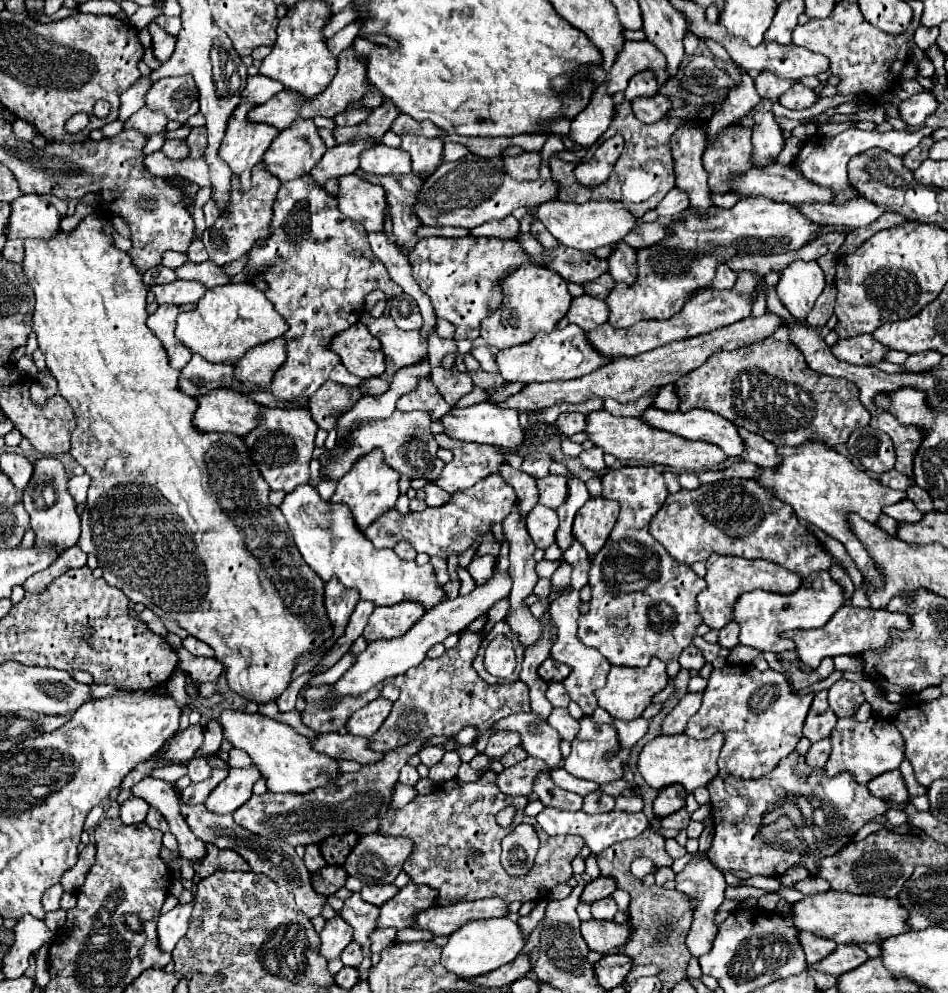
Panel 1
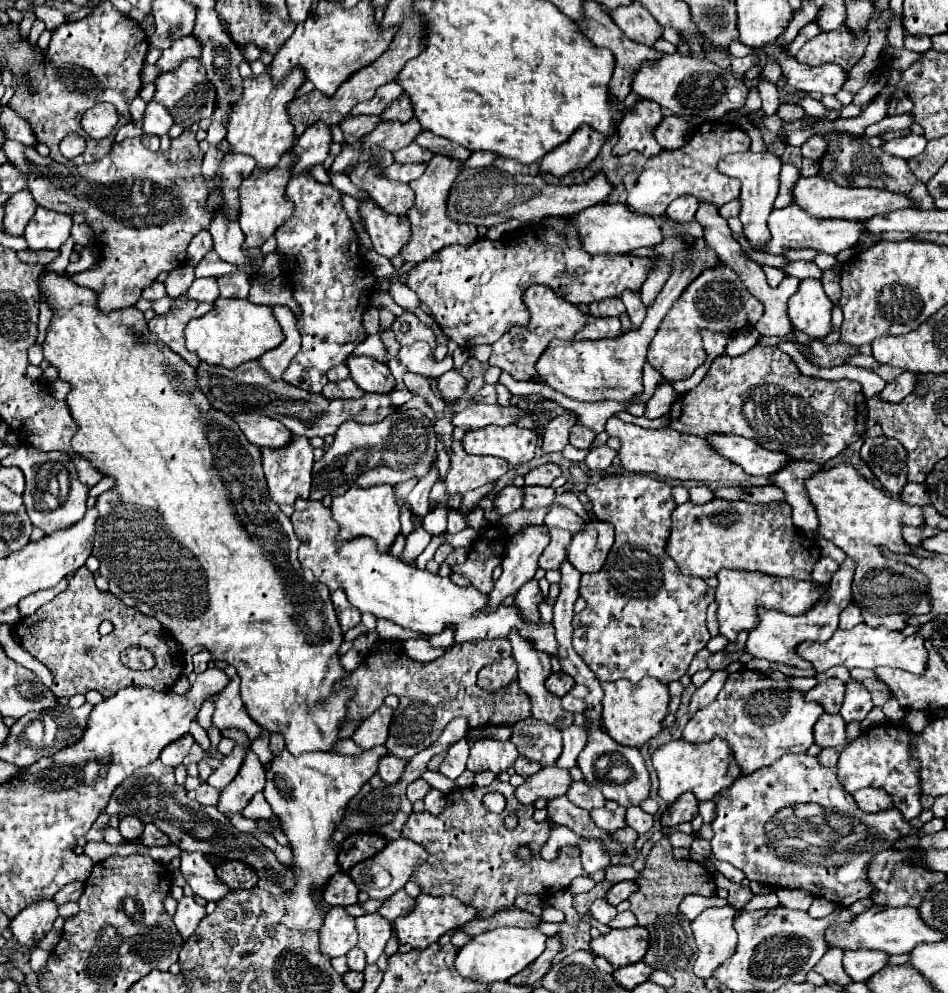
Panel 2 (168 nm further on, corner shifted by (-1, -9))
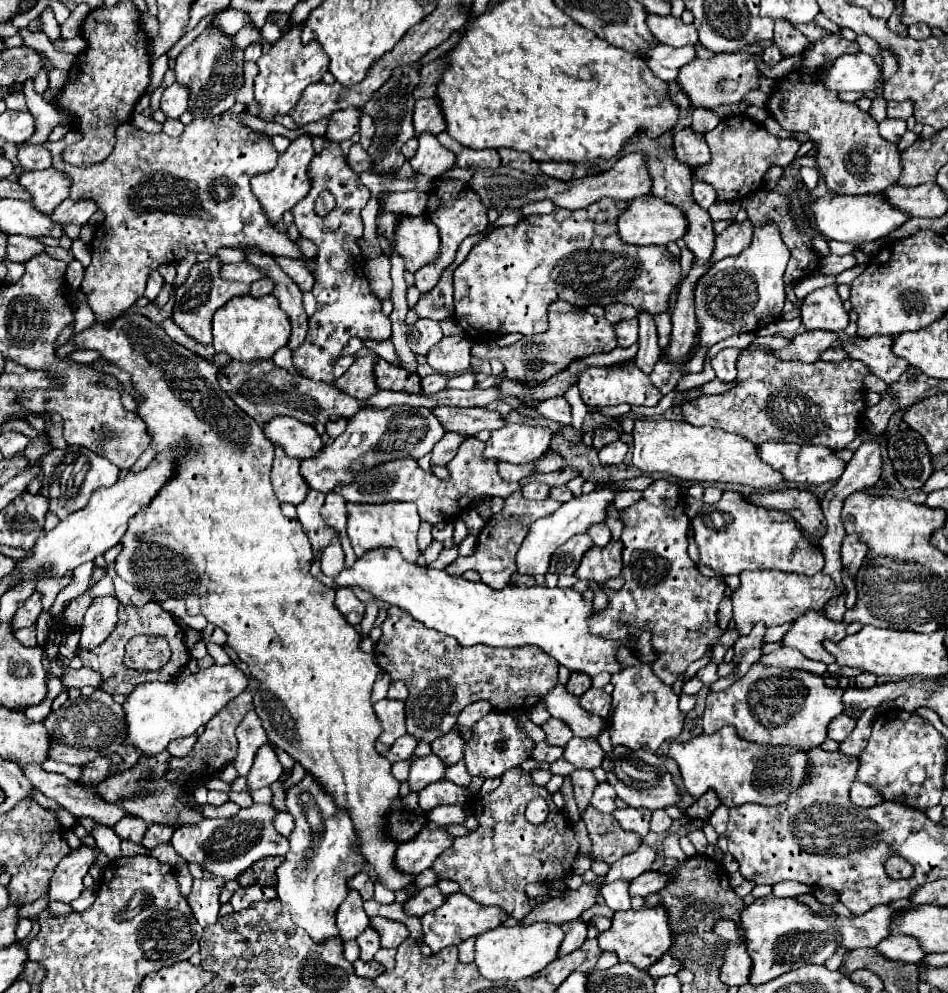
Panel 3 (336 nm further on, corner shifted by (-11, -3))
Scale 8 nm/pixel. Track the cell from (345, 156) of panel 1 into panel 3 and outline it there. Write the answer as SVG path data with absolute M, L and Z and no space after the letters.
M436 97L416 101L414 129L416 129L416 135L420 135L422 131L432 131L434 135L446 131L444 113L440 113L440 103L436 101Z

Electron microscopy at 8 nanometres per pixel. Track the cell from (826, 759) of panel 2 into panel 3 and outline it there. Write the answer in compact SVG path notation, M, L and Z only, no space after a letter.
M866 709L864 715L860 717L860 721L856 723L856 729L840 743L840 751L846 755L860 755L862 749L868 743L870 737L870 729L872 729L872 721L876 717L876 709Z

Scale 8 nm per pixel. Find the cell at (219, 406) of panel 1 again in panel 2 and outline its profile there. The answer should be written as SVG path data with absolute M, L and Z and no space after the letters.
M230 415L238 427L242 429L242 433L246 435L246 439L258 447L284 447L290 441L290 431L278 421L278 419L270 419L264 415Z

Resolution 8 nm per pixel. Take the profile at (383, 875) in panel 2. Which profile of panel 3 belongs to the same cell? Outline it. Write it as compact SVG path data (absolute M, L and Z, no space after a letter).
M424 827L414 839L400 843L396 851L396 867L402 873L418 875L428 869L438 855L452 845L452 835L444 827Z

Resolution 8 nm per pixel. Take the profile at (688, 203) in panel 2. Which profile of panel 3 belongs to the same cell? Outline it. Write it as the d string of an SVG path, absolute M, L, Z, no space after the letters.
M694 181L692 197L702 209L708 209L712 203L716 203L716 191L712 189L712 185L702 183L702 181Z

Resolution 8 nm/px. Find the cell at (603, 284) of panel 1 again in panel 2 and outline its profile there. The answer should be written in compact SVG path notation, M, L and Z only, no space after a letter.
M602 299L598 303L590 303L590 315L594 317L618 317L622 311L626 311L622 307L622 301L620 299Z

